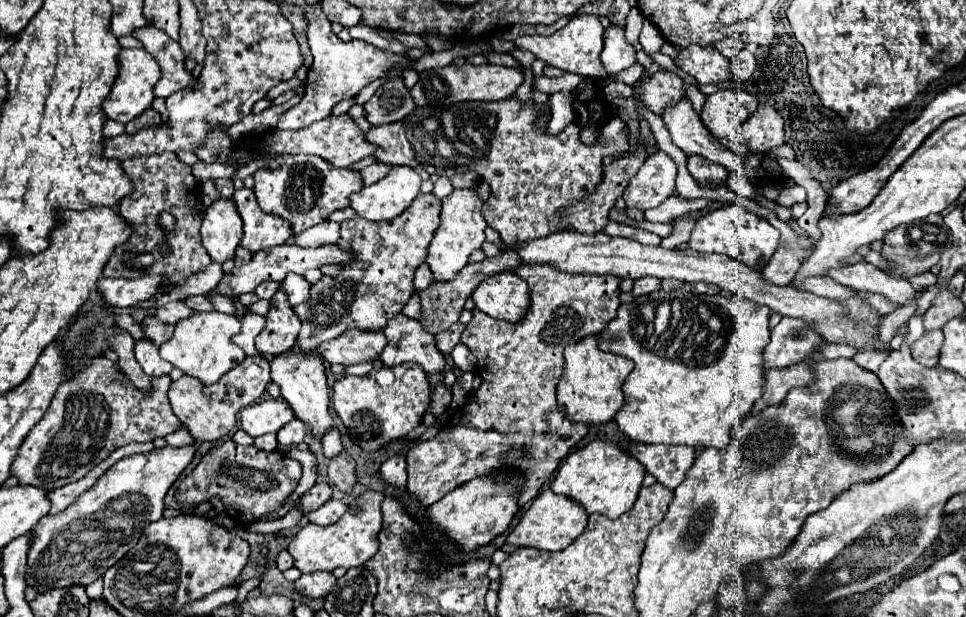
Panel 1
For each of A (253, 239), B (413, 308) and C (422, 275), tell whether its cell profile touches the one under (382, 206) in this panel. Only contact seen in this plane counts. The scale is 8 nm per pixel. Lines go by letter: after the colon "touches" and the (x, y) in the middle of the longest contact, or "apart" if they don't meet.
A: apart
B: apart
C: apart

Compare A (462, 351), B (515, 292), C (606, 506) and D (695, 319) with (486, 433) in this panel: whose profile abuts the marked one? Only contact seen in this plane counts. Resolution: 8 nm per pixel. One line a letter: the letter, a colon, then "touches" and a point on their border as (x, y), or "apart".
A: touches (472, 353)
B: touches (526, 312)
C: touches (562, 461)
D: touches (612, 318)

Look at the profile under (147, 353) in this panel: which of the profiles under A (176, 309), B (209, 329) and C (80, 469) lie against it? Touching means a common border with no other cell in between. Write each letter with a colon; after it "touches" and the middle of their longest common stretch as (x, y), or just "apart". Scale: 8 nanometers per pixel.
A: apart
B: touches (163, 358)
C: touches (159, 376)

